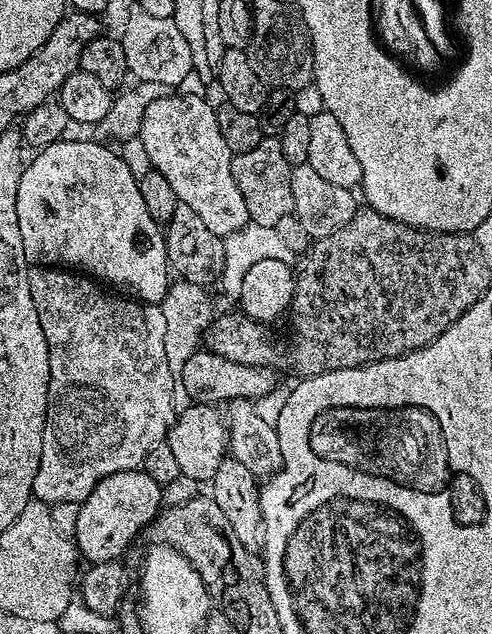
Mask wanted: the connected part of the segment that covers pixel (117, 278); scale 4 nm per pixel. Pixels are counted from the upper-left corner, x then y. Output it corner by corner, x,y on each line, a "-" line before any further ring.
64,139
55,141
52,145
46,145
44,149
38,150
34,154
35,158
28,160
23,167
21,175
21,187
17,187
17,223
21,227
21,239
25,247
25,255
28,262
46,265
48,267
66,267
72,271
78,271
84,275
90,275
94,280
100,283
106,283
132,298
148,303
162,302
166,295
169,279
167,279
167,269
169,273
169,262
167,259
167,243
165,240
164,230
160,222
149,215
148,209
145,208
145,199
141,199
138,180
135,179
132,171
125,165
120,154
113,148
106,149
106,144
98,140
93,141
70,141

